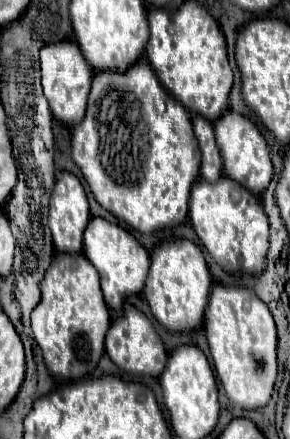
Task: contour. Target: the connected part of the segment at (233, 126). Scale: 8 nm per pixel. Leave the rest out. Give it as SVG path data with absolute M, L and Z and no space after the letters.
M226 112L218 122L214 122L216 138L218 138L218 148L222 150L222 160L224 160L224 174L244 186L248 192L262 194L266 186L270 184L272 178L272 160L270 160L270 150L260 134L260 130L242 114L236 112Z

